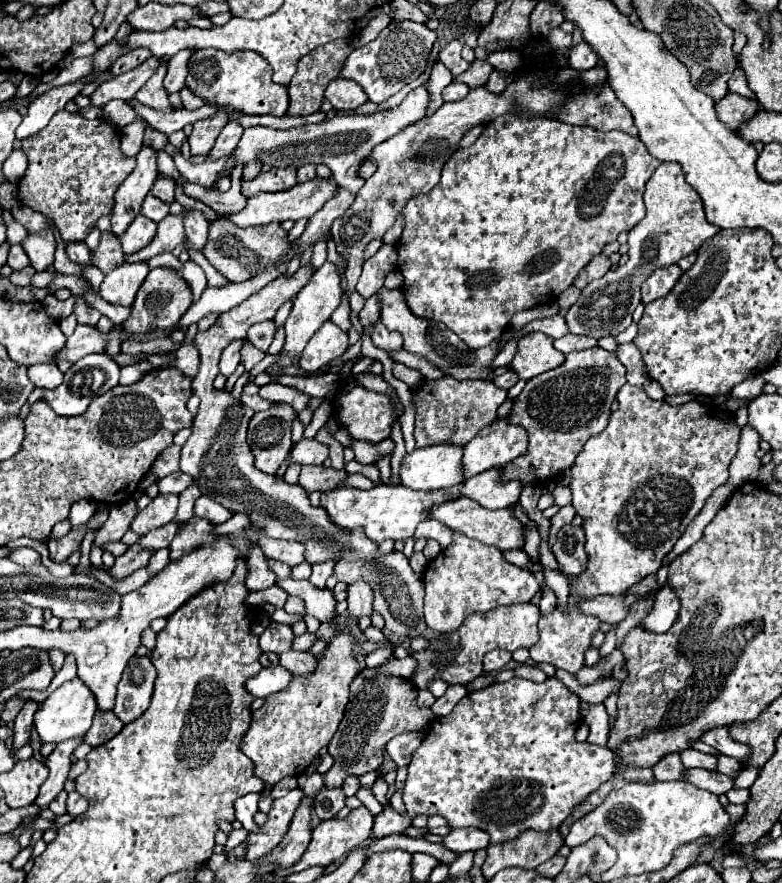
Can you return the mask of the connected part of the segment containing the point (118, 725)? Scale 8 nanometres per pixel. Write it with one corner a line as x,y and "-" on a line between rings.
97,711
93,719
93,727
89,729
89,733
85,733
85,743
89,743
91,747
99,747
109,739
113,739
121,729
123,729
123,721
113,711
103,711
103,713

